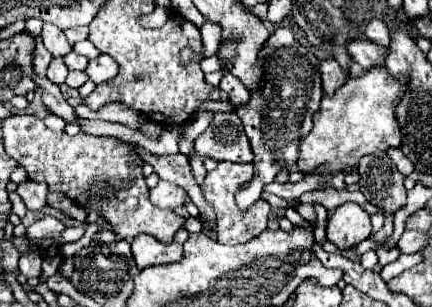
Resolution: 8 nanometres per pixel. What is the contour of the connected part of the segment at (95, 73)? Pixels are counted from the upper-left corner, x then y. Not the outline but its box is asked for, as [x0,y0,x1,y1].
[86,53,118,83]

